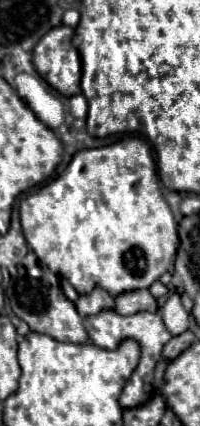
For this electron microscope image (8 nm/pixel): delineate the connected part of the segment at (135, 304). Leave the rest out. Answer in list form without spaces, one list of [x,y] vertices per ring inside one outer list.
[[[143,289],[143,291],[129,291],[119,297],[115,297],[115,311],[119,315],[133,315],[139,311],[157,311],[157,301],[155,297]]]

